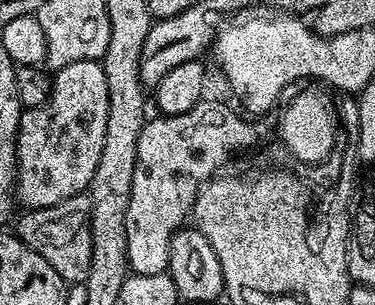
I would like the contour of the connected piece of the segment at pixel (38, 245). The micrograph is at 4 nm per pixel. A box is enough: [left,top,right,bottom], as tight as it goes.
[16,192,93,283]

